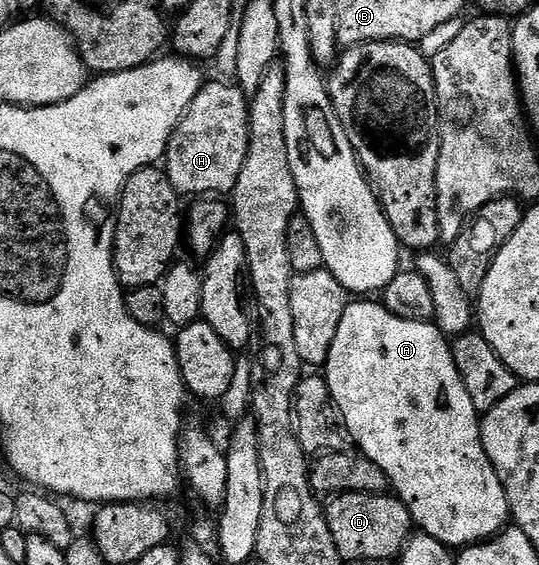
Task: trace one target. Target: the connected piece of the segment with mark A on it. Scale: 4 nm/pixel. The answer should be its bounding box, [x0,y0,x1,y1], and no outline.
[326,301,510,549]

